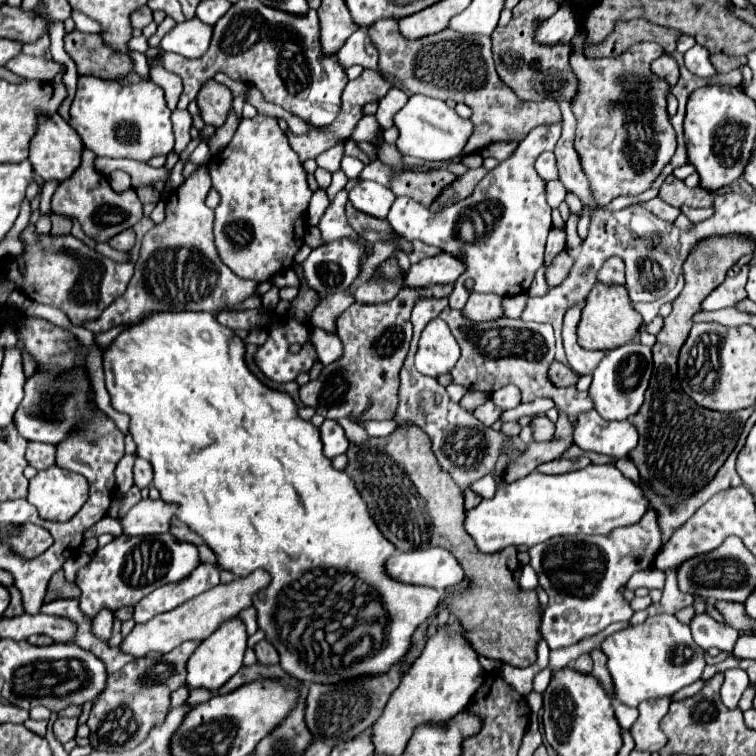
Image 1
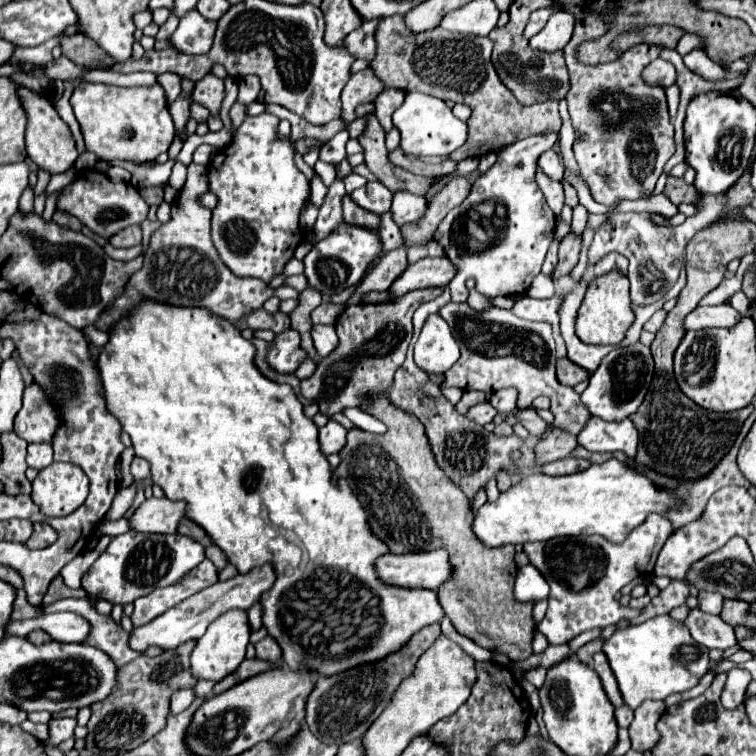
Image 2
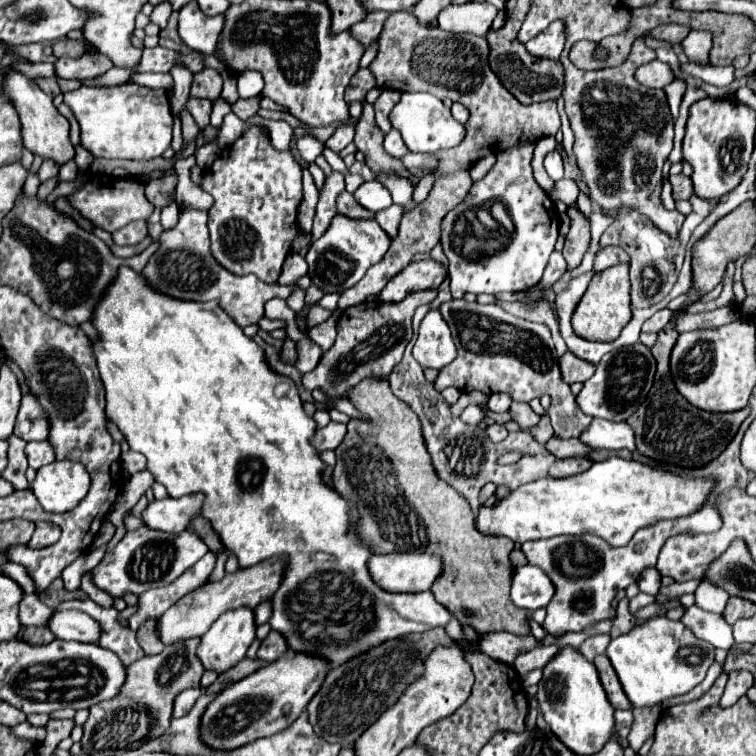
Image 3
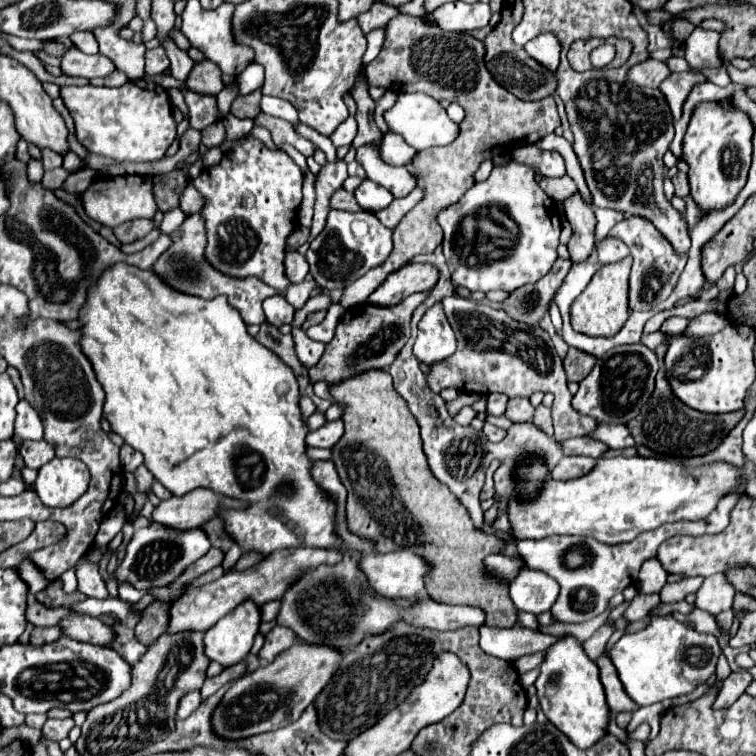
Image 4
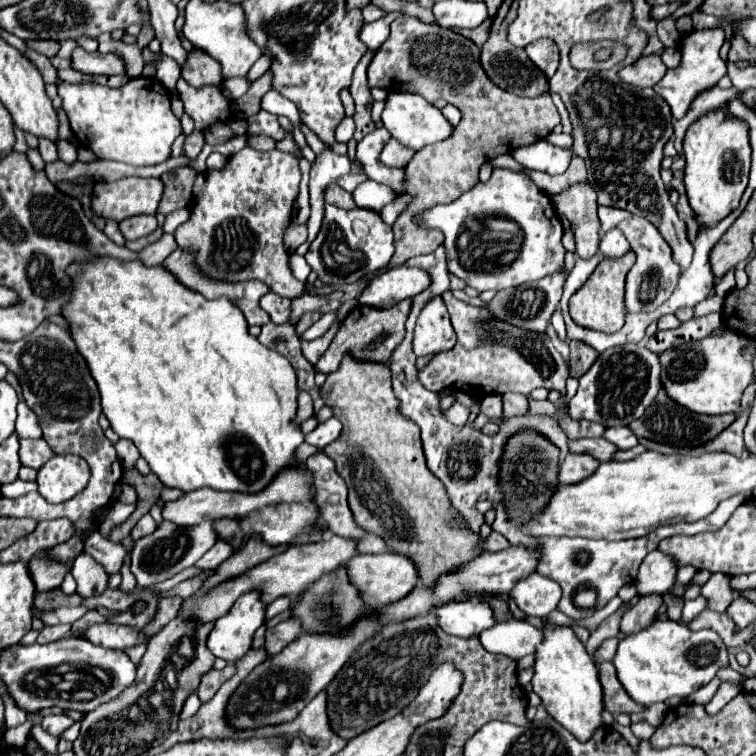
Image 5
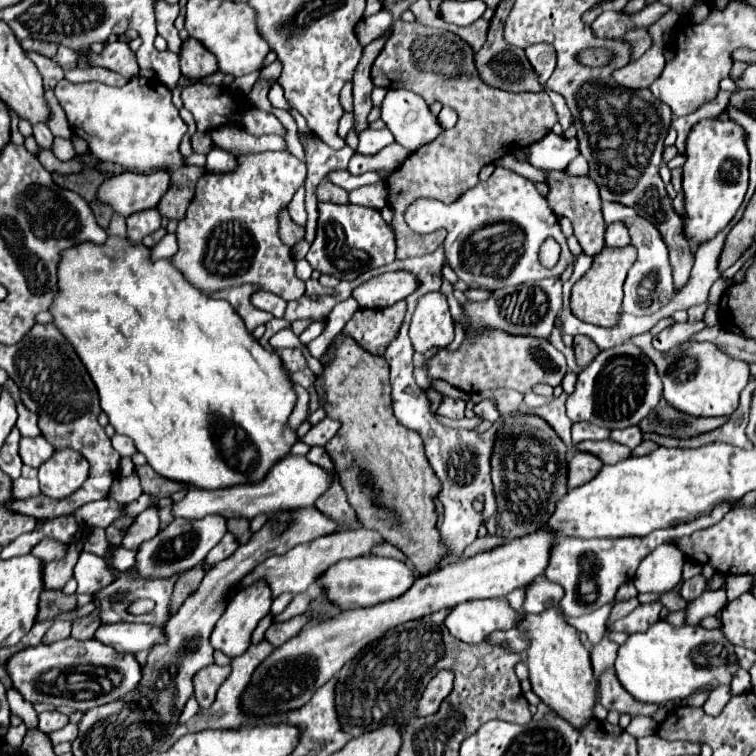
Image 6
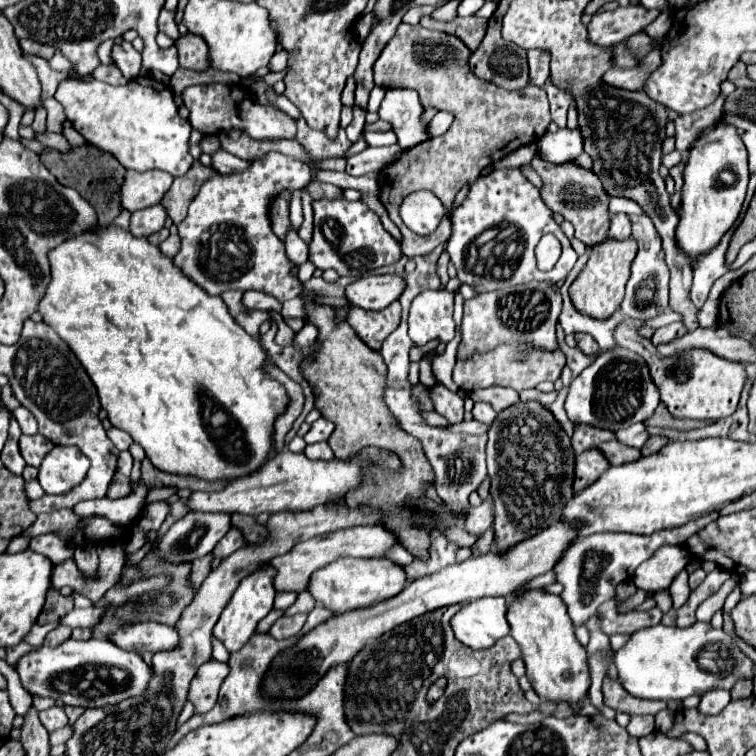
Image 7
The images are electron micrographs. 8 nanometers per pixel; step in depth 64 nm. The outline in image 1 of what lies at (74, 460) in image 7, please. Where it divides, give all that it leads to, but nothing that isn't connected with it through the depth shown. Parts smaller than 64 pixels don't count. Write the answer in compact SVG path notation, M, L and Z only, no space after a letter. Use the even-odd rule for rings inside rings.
M58 466L38 472L28 486L28 502L38 510L40 518L50 522L70 520L86 500L86 478Z

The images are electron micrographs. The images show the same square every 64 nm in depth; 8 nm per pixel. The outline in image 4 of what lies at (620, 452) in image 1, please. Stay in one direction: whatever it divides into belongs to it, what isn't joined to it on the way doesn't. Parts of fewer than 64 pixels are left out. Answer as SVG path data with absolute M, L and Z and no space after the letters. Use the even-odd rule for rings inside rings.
M598 424L596 432L590 432L588 438L606 444L612 450L622 450L634 446L634 438L624 424Z

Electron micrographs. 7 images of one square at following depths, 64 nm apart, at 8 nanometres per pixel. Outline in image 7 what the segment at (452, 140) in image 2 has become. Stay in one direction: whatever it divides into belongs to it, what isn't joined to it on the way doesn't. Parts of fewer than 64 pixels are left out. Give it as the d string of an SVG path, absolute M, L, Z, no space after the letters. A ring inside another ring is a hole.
M386 90L378 114L392 126L398 144L404 150L410 150L430 138L428 126L420 120L424 106L420 104L420 98L414 90Z

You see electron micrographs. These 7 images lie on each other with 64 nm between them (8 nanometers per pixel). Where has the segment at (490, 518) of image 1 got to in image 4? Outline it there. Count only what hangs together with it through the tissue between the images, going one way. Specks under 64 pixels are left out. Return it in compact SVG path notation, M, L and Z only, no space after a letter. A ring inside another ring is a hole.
M600 458L596 466L574 480L552 480L548 476L548 484L544 484L544 492L532 500L532 504L520 504L520 500L508 500L508 522L510 522L510 534L514 540L524 538L548 538L554 534L568 534L568 536L592 536L604 544L622 544L634 540L640 532L654 530L664 522L678 522L678 520L698 520L708 516L712 508L716 508L718 500L726 496L738 482L738 476L744 474L738 468L732 468L730 464L716 462L708 466L688 468L682 466L676 460L670 458Z

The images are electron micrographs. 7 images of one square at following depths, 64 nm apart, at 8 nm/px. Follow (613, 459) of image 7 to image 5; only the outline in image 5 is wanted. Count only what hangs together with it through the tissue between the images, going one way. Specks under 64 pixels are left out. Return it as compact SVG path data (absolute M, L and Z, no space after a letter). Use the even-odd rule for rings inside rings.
M580 438L580 440L570 440L568 442L570 452L574 454L590 454L596 460L612 460L612 454L618 450L604 438Z

